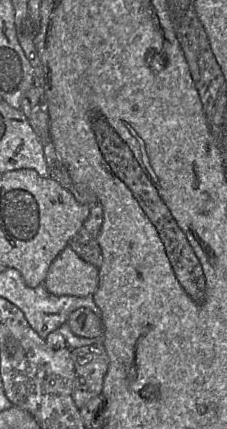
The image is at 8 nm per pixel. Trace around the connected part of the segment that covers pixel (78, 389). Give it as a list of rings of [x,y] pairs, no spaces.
[[[103,341],[71,349],[71,357],[75,369],[72,397],[75,405],[80,409],[85,406],[90,399],[101,395],[104,377],[108,369],[109,358]]]

